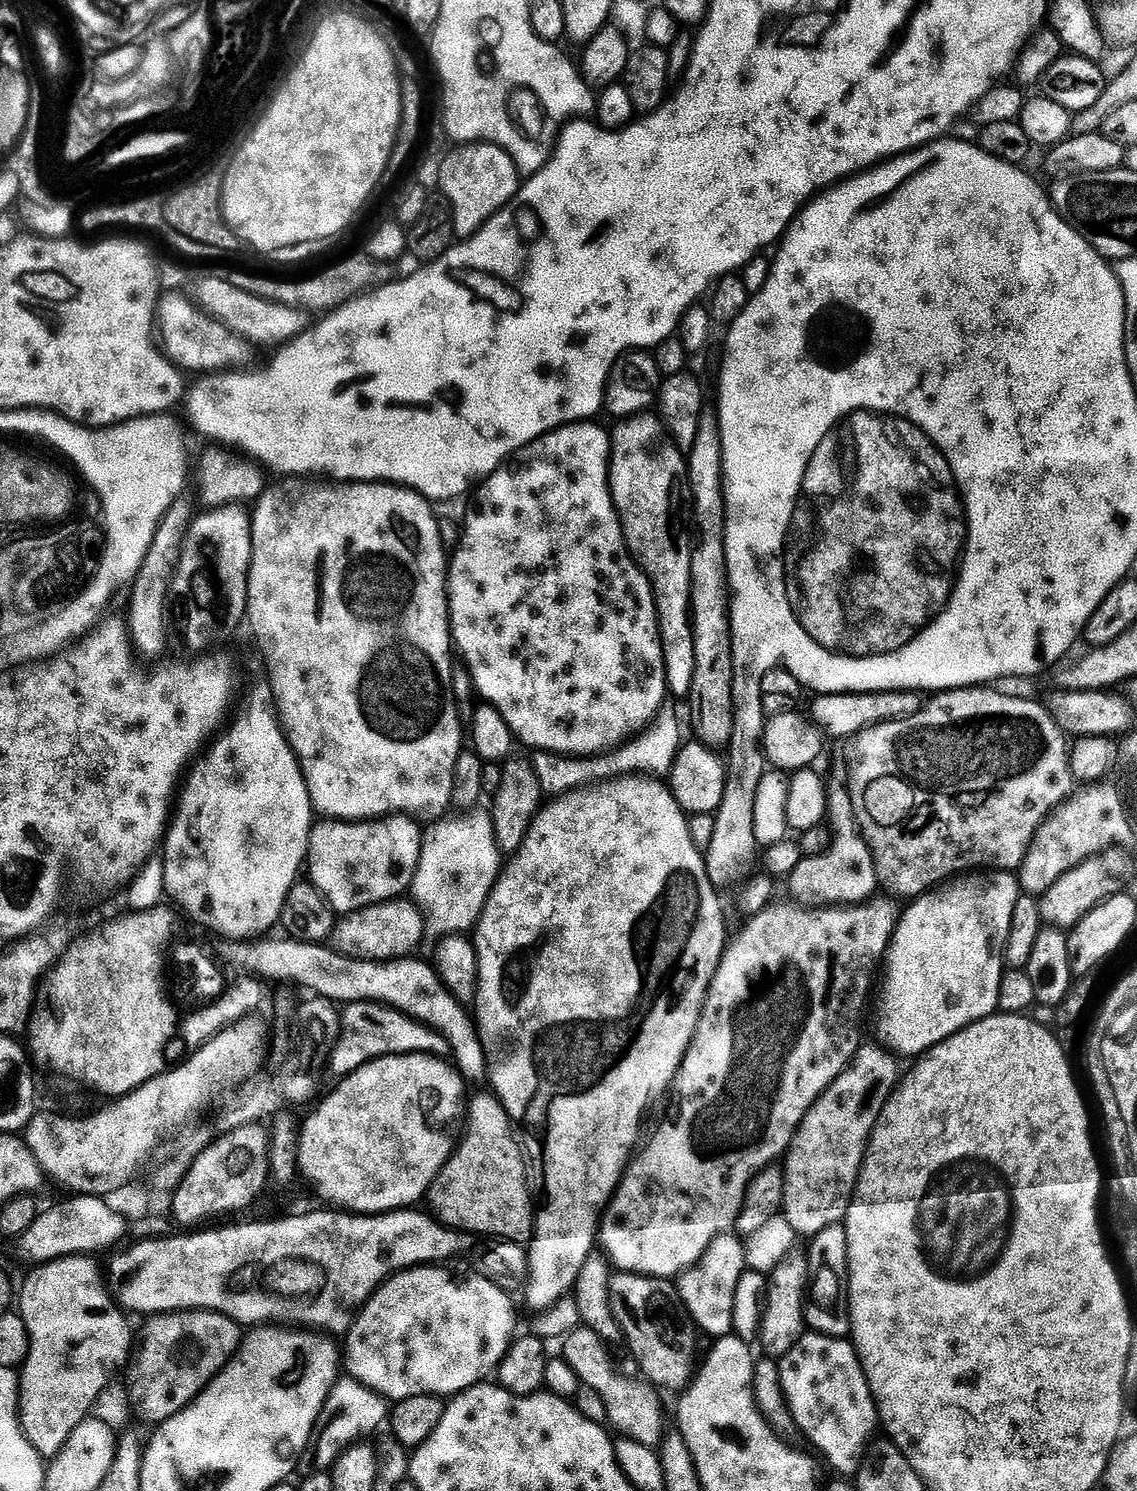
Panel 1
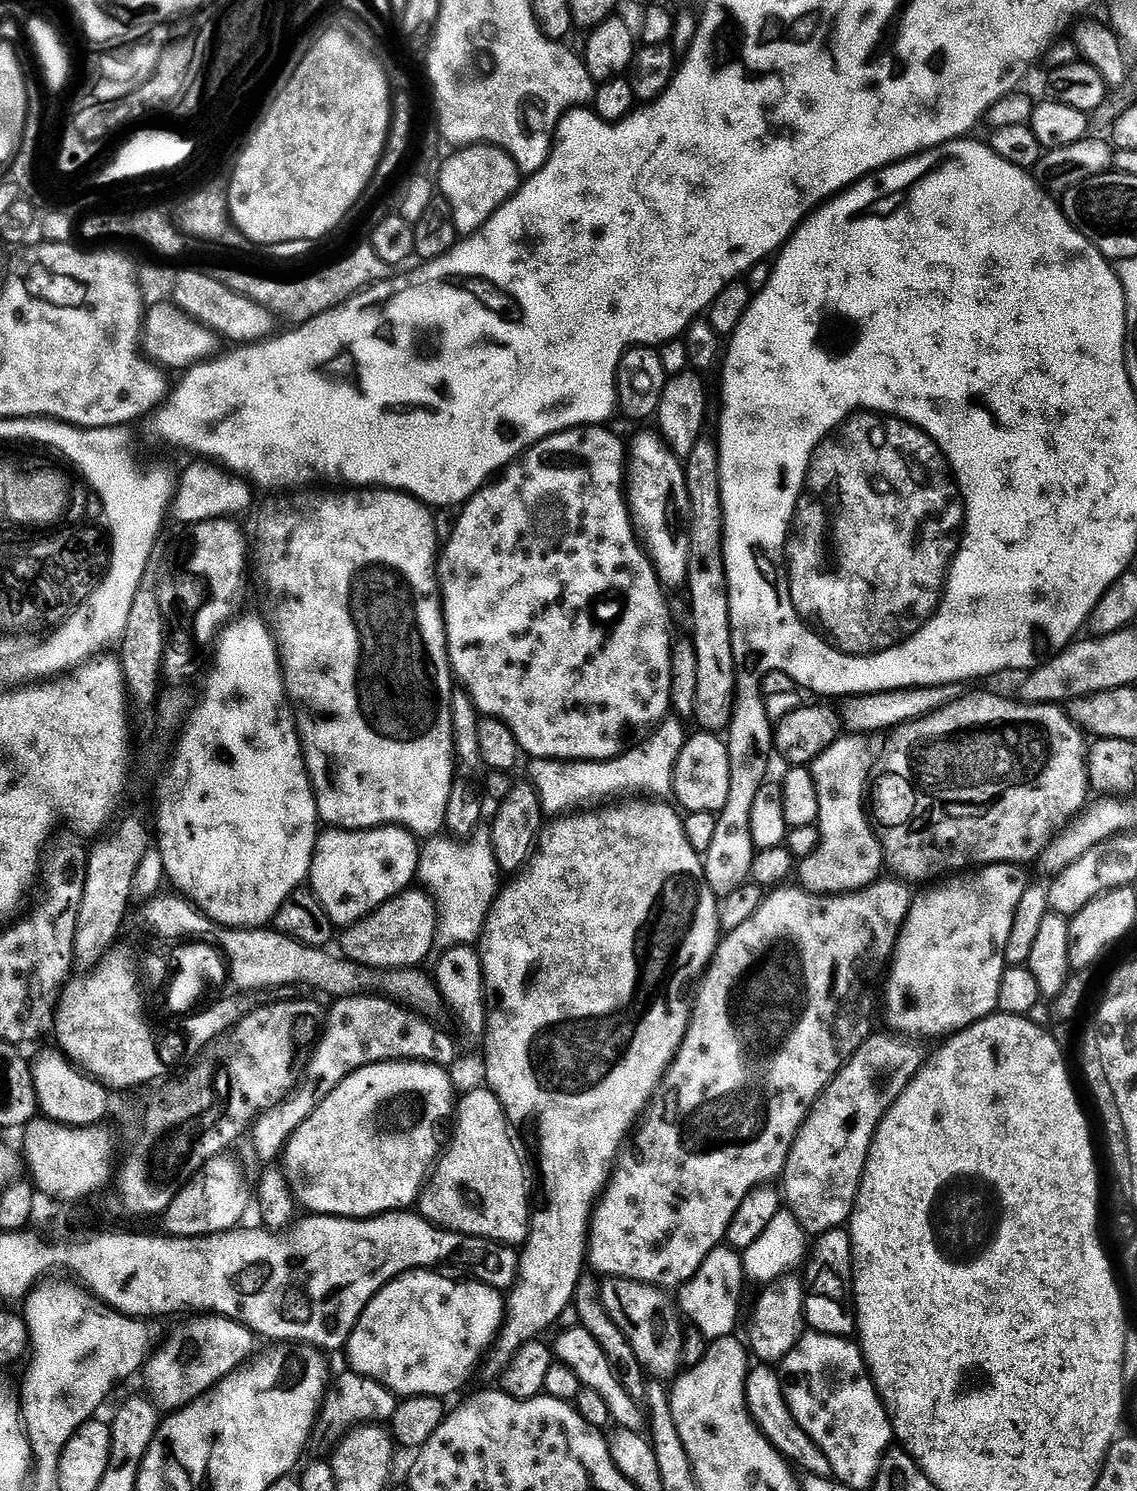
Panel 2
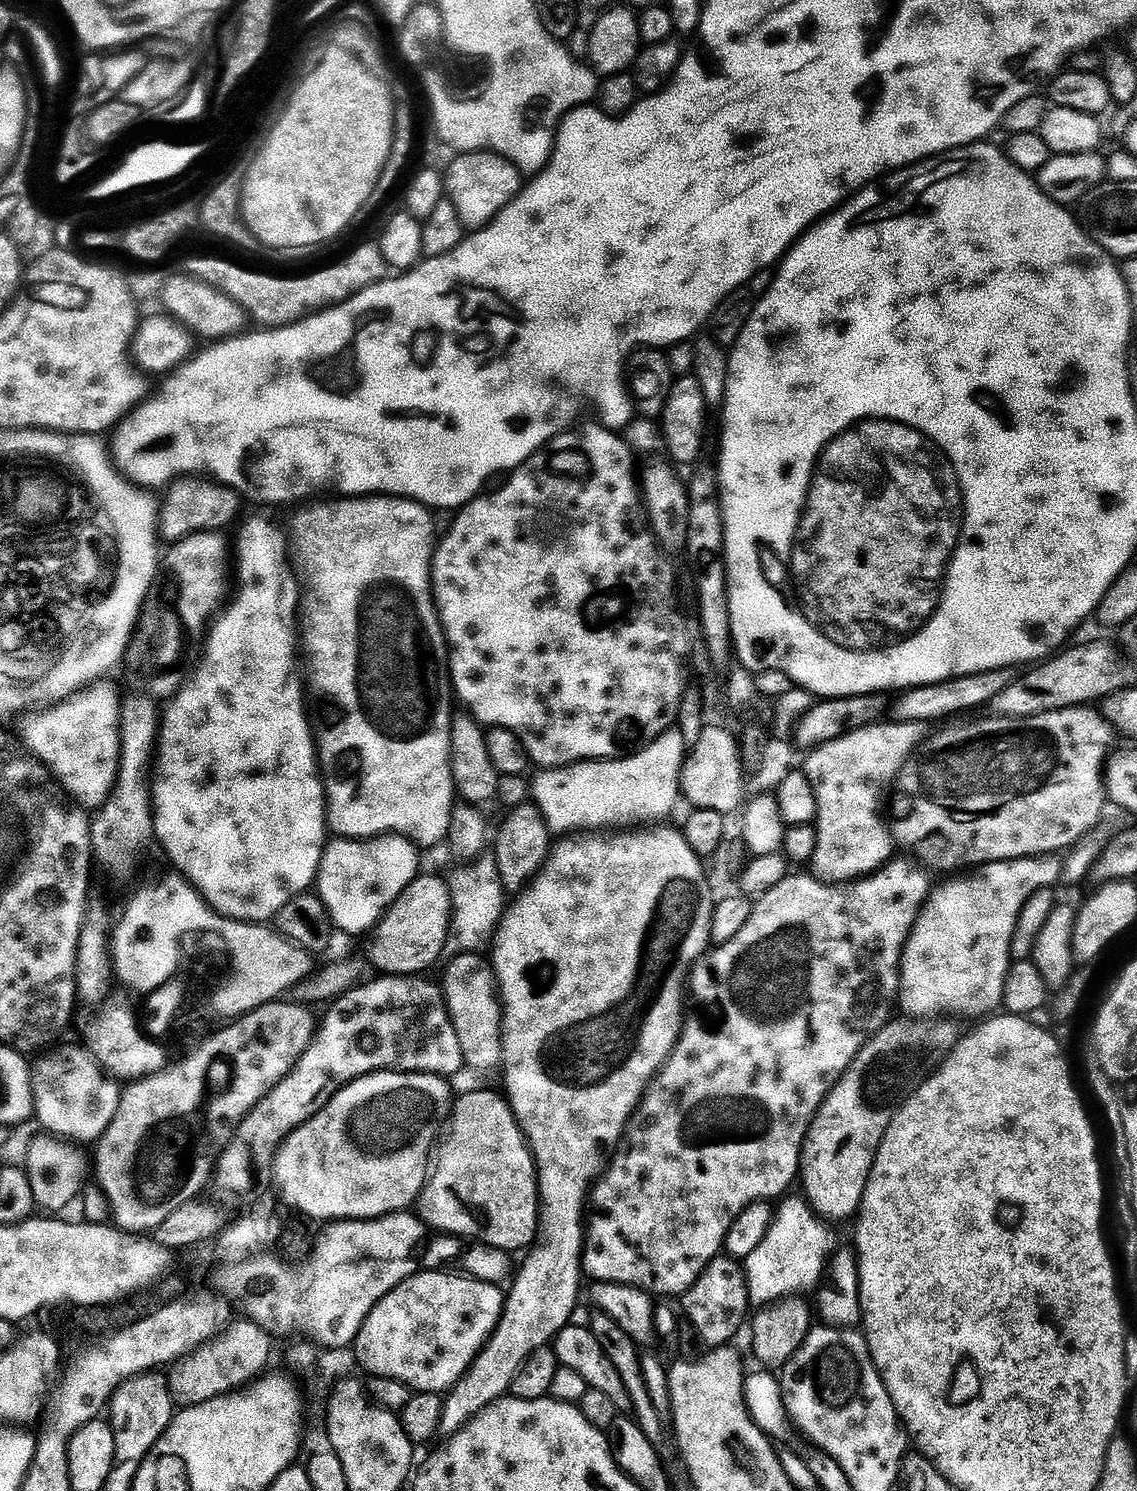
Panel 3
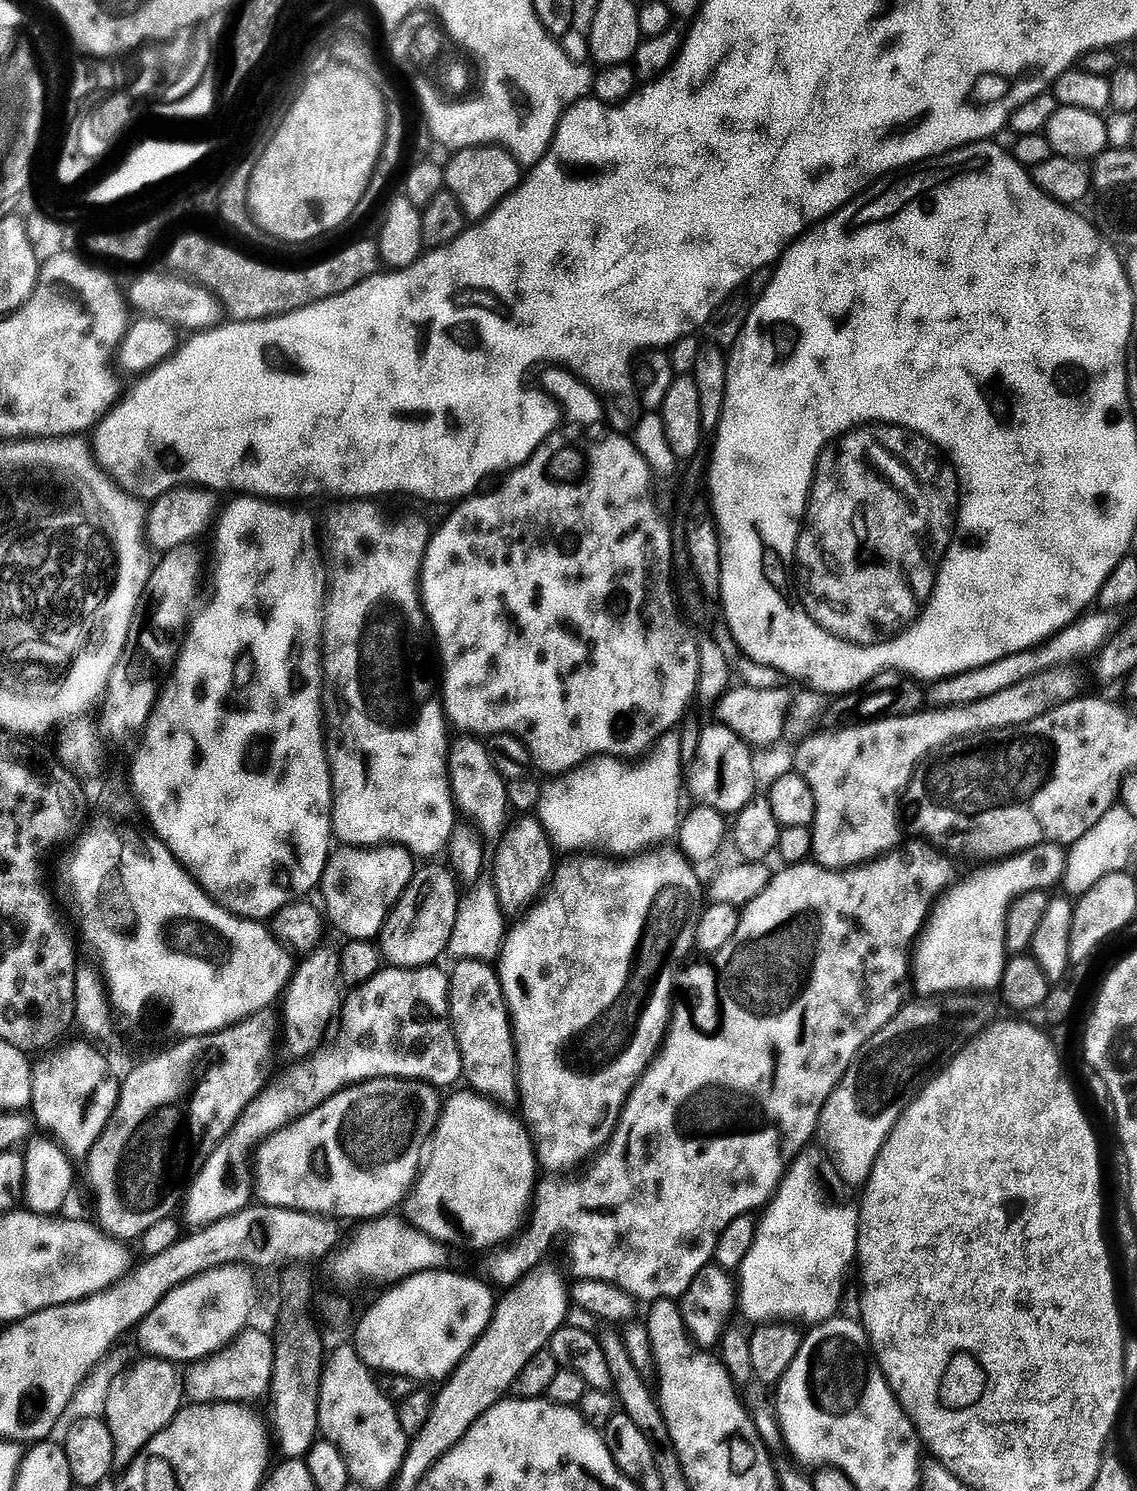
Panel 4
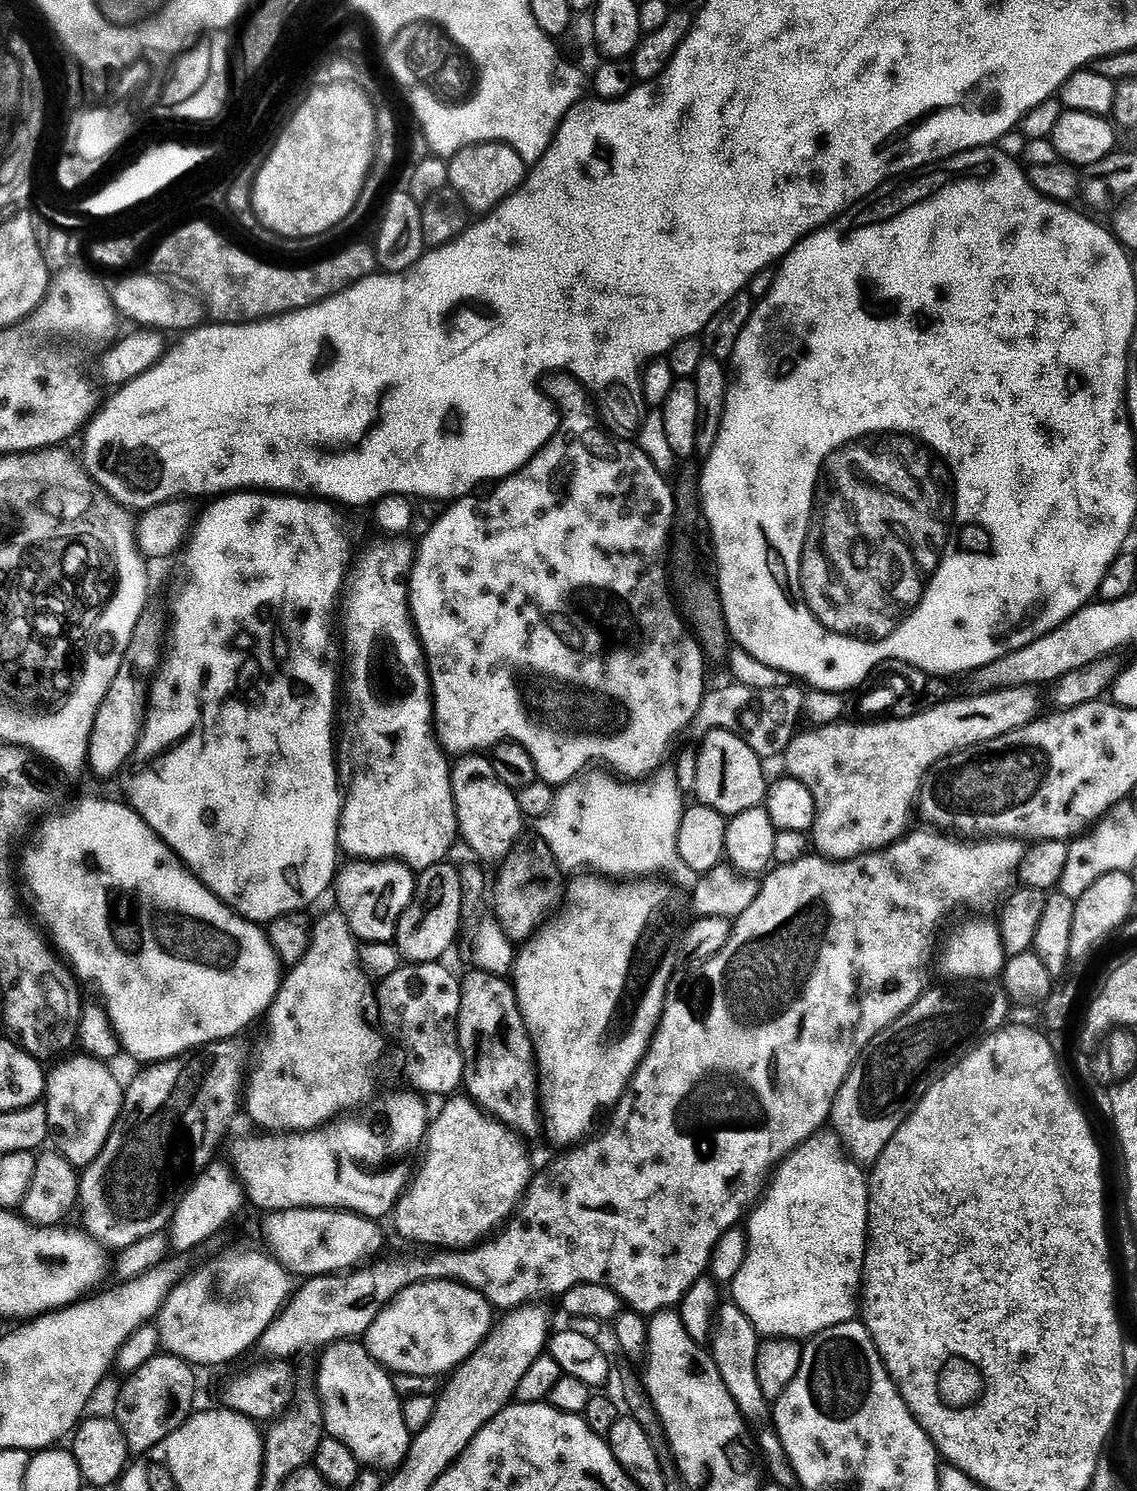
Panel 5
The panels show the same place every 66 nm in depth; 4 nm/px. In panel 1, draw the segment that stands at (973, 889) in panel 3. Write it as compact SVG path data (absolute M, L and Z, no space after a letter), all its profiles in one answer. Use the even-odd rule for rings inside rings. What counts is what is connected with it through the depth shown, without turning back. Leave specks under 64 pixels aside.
M980 870L975 874L964 874L959 878L953 878L935 888L925 892L923 896L917 896L911 901L912 904L900 913L900 921L896 923L896 933L892 935L892 942L888 945L886 957L886 972L888 977L884 980L884 1001L880 1004L880 1036L889 1049L903 1056L919 1057L935 1044L948 1040L956 1032L961 1032L974 1022L985 1020L987 1016L993 1015L999 1009L998 986L1002 982L1006 965L1004 962L1004 947L1010 934L1010 922L1014 918L1014 906L1022 894L1019 879L1008 870Z

